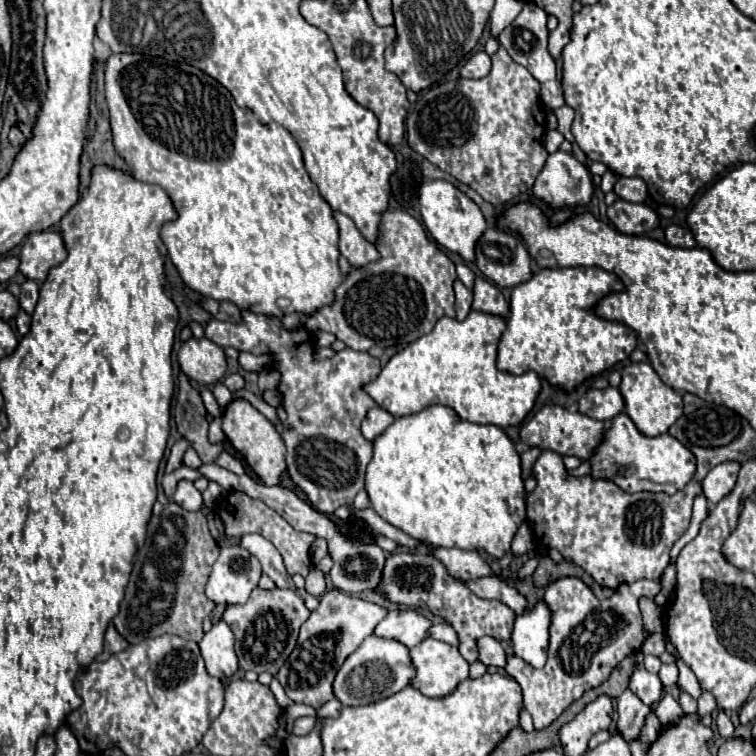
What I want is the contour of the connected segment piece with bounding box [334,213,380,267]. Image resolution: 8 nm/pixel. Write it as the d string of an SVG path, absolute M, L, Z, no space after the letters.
M334 213L340 225L340 253L348 259L352 267L364 267L372 261L380 259L378 249L364 239L364 235L356 229L354 221L344 213Z

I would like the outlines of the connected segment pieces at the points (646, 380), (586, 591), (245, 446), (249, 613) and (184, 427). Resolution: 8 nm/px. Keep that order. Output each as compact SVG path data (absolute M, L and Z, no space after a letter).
M648 361L630 363L630 365L624 367L624 371L622 371L622 383L620 383L620 393L624 397L628 417L634 421L634 425L638 427L638 431L644 433L644 435L648 435L648 437L656 437L656 435L668 433L670 425L678 417L682 417L682 409L684 409L682 395L676 389L668 387L658 377L658 373L652 369L652 365Z
M576 577L558 579L546 587L544 601L550 609L550 649L544 665L546 675L542 675L542 669L524 665L516 655L508 657L508 665L504 667L506 673L522 687L524 707L532 715L536 729L544 729L556 721L568 705L580 699L586 691L604 683L626 655L642 647L646 633L642 629L638 601L642 597L654 599L660 591L660 581L642 579L622 585L610 599L600 601L590 587Z
M234 399L226 405L226 411L222 415L222 431L228 439L228 443L244 457L244 461L250 465L250 469L266 483L266 485L278 485L280 475L286 471L284 463L284 441L280 433L274 429L274 425L246 399Z
M256 587L250 595L250 599L246 601L246 605L230 605L226 607L222 621L232 629L234 637L236 637L236 655L240 661L242 669L252 669L256 673L272 673L276 675L276 671L280 669L280 665L284 665L284 661L288 659L288 655L292 653L292 649L296 647L296 639L298 639L298 631L302 627L302 623L308 619L310 611L306 609L304 601L300 595L296 595L290 589L272 589L272 591L264 591L260 587Z
M180 375L180 391L174 407L174 419L178 433L192 443L202 463L214 463L222 453L222 445L208 443L208 419L206 409L200 397L200 391L194 389L186 375Z

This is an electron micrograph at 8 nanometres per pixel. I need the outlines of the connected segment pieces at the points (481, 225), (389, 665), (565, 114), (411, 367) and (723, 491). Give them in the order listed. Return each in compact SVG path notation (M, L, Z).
M424 181L420 187L420 213L426 229L436 239L436 243L440 243L452 253L458 253L468 263L476 259L474 249L488 223L472 199L468 199L462 191L458 191L454 185L446 181Z
M366 637L364 643L342 663L334 679L334 697L342 705L368 705L390 697L404 689L412 679L412 663L408 661L408 649L398 641Z
M564 105L564 107L560 107L556 111L556 117L558 117L558 131L572 143L574 135L570 131L570 127L572 127L572 121L574 121L574 109L568 107L568 105Z
M470 311L464 321L442 317L430 333L398 351L382 367L380 375L364 385L364 391L394 417L414 415L430 405L444 405L468 423L520 425L534 407L540 377L532 371L510 375L496 369L496 347L504 329L502 317L478 311Z
M724 463L724 465L716 465L706 479L702 481L702 493L706 495L706 499L710 503L718 503L722 501L736 485L736 477L738 477L738 469L740 465L736 463Z

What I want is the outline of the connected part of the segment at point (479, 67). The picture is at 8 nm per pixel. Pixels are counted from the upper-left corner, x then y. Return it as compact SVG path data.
M478 51L476 55L472 55L472 59L460 69L460 75L466 79L480 79L486 77L490 73L492 61L490 55L486 51Z

